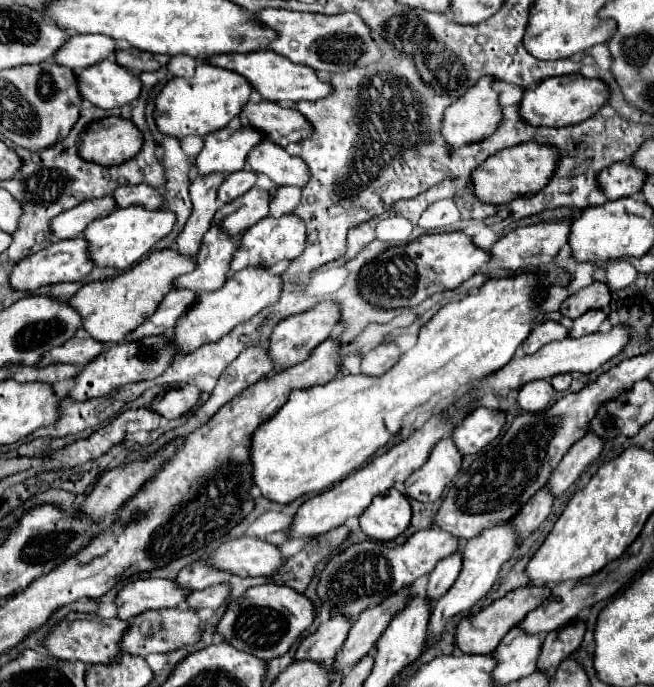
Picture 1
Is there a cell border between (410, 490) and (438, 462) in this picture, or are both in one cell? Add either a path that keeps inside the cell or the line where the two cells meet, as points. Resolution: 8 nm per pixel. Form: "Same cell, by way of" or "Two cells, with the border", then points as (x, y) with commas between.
Same cell, by way of (412, 490)

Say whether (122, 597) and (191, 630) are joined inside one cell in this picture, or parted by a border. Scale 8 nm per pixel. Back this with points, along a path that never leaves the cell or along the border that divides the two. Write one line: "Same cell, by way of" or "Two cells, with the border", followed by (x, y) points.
Two cells, with the border (130, 623), (137, 616), (139, 616), (139, 614), (147, 612), (147, 610), (176, 608), (180, 606), (185, 606)

